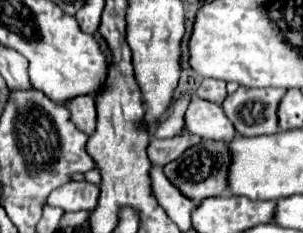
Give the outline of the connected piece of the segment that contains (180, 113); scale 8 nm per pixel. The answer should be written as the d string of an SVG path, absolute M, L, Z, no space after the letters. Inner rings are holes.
M182 94L178 98L172 114L156 126L154 136L156 138L172 138L172 136L178 136L180 130L182 130L182 126L184 126L184 112L186 112L188 104L190 104L190 96L188 94Z

